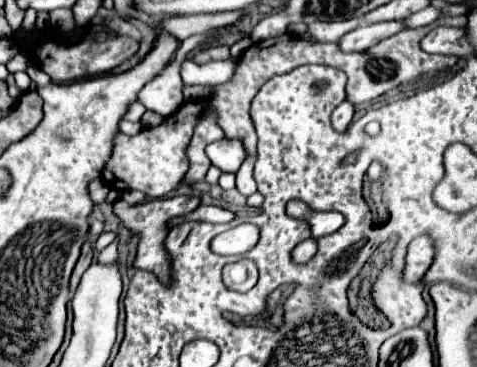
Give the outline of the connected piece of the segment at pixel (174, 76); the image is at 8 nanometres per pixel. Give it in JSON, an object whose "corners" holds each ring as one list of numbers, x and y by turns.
{"corners":[[191,36,187,38,181,48,177,50,175,60,171,62,171,66,167,66,163,70,163,74,159,74,157,78,153,78,141,92,139,92,139,102,145,104,147,110,153,110,161,116,169,116,175,110,179,110,179,106,183,104,183,82,179,76,179,66,185,58,189,58,189,52,193,52,195,48,199,48,201,44,197,44,201,40,201,36]]}

